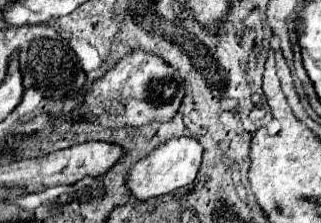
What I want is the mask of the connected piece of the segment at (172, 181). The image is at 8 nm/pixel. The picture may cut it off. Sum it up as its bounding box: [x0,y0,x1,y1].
[128,137,204,201]

